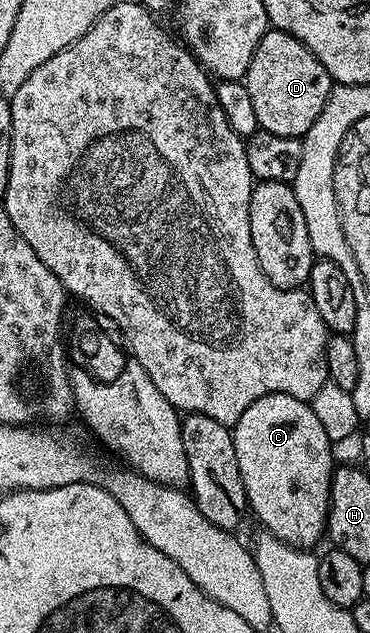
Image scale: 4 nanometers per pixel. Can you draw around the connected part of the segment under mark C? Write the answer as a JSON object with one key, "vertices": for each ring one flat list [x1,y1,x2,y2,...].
{"vertices":[[268,394,264,398,256,398,256,402,252,402,252,406,248,406,248,410,244,410,244,414,240,414,240,418,232,425,234,434,234,445,236,446,236,462,240,466,240,487,246,491,246,500,250,503,250,508,254,511,256,519,262,523,261,527,265,531,270,532,276,539,290,544,293,548,305,548,307,550,313,549,314,543,318,539,327,535,326,519,330,513,330,483,334,477,334,470,336,461,334,461,334,452,332,441,328,434,324,432,324,427,321,426,320,421,316,418,311,405,305,400,297,400,288,394]]}

